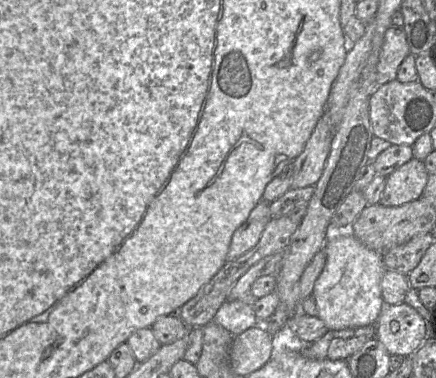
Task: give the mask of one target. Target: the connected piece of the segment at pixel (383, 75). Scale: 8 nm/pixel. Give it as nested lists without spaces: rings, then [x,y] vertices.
[[[390,27],[384,36],[376,72],[376,85],[397,79],[402,61],[411,54],[403,27]]]

